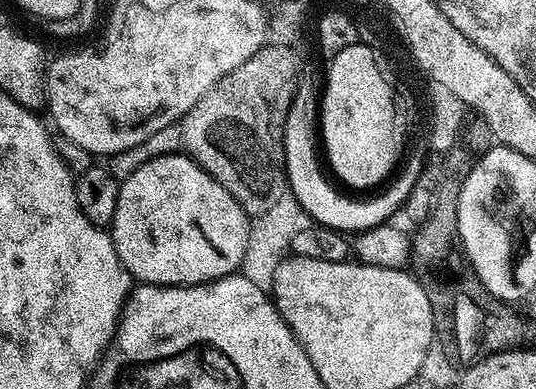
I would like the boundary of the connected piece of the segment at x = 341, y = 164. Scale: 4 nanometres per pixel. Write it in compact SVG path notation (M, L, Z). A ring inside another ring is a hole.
M355 44L347 46L347 50L339 50L339 54L335 54L327 64L327 69L329 77L325 80L325 88L323 84L319 108L321 104L321 136L325 139L329 164L343 183L353 188L376 189L394 171L393 159L399 154L392 142L392 120L395 115L393 92L380 73L377 55L365 44Z

